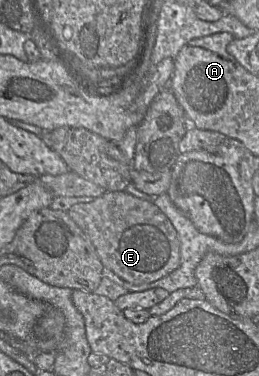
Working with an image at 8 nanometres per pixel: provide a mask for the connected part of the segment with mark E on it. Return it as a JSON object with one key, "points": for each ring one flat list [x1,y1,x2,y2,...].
{"points":[[106,191,102,195,93,198,89,202,77,203,72,205,67,211,69,217,79,226,79,228,86,234,86,236,92,242,104,268,112,271,115,275,131,284,137,285,157,281,174,271,180,263,180,247,177,232,169,221,169,219,164,215,164,213,159,209,159,207,157,207,153,203,153,199,153,197,152,201,139,199,126,191]]}

